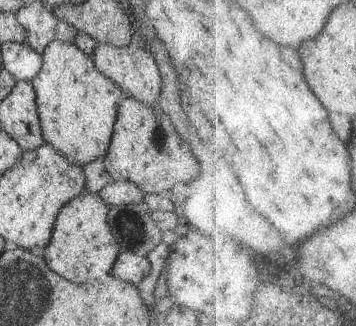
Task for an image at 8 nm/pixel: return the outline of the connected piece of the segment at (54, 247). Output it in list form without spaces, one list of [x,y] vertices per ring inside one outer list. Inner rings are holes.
[[[88,192],[61,206],[50,242],[40,252],[52,272],[72,282],[95,281],[110,272],[121,250],[107,219],[109,207],[99,193]]]

